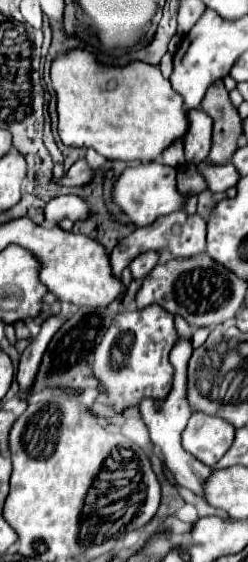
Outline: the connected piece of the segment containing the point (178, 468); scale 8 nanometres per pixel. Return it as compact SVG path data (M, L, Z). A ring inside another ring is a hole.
M179 339L177 345L171 351L171 357L169 357L171 365L175 367L175 379L173 379L171 393L161 401L143 399L141 405L139 405L139 411L141 411L141 417L143 417L143 421L145 421L145 425L151 433L153 445L157 445L163 451L163 461L169 467L169 471L175 475L179 485L191 489L199 497L205 497L203 495L203 483L213 471L181 447L181 433L183 433L183 429L185 429L185 425L191 417L191 407L189 407L189 401L187 401L187 363L189 363L189 355L191 355L191 343L187 339Z

